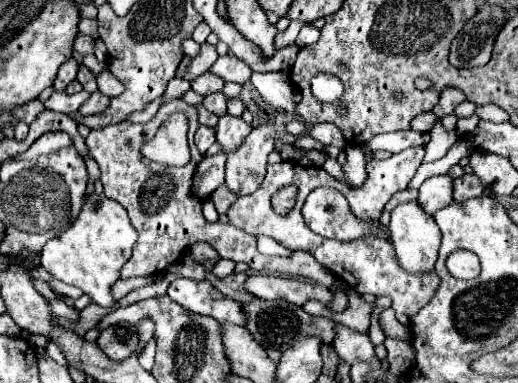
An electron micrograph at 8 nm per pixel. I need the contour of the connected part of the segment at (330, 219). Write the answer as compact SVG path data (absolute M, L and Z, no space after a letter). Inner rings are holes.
M318 187L306 197L302 217L312 231L318 231L318 235L328 239L352 241L356 237L364 237L364 233L388 237L386 225L364 225L364 221L356 221L348 209L348 203L344 201L344 195L330 187Z

